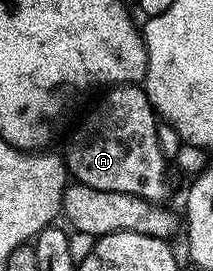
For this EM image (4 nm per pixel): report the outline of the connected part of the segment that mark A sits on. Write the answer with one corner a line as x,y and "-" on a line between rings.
139,84
113,85
80,125
66,152
69,174
79,184
98,191
138,195
147,201
167,202
168,165
156,130
158,114

